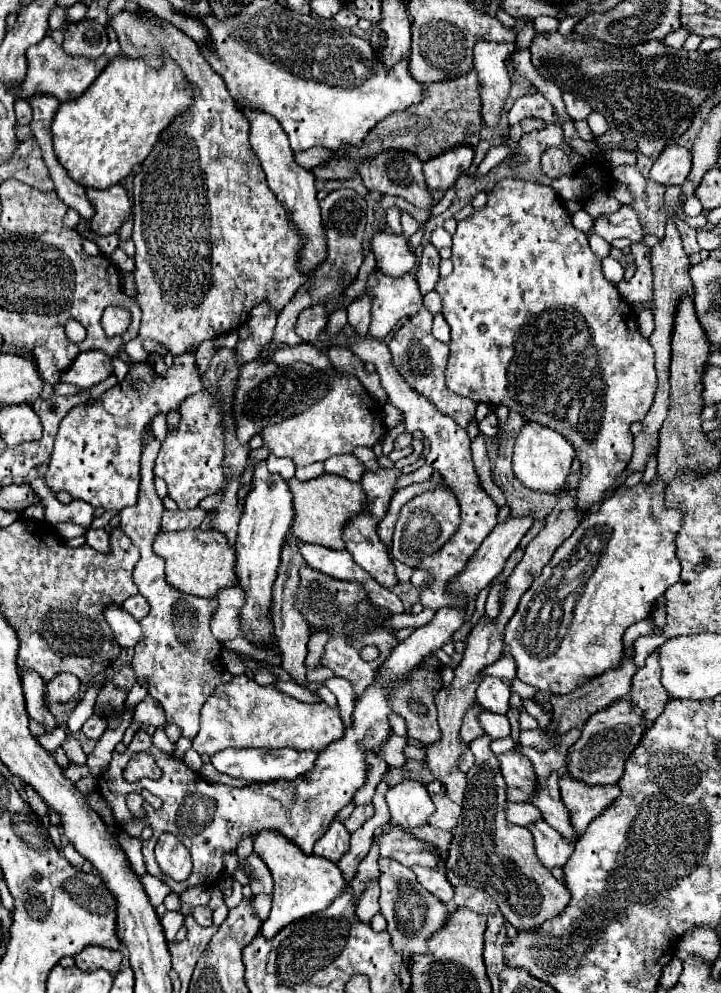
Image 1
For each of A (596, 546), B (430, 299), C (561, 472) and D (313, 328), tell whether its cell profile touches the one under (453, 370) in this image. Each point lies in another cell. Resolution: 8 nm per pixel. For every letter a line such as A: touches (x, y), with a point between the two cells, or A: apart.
A: touches (598, 506)
B: touches (440, 297)
C: touches (556, 431)
D: apart

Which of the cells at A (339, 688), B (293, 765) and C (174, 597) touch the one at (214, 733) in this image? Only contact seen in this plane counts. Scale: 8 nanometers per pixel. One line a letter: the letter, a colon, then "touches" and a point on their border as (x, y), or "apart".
A: touches (341, 716)
B: touches (263, 749)
C: touches (206, 702)

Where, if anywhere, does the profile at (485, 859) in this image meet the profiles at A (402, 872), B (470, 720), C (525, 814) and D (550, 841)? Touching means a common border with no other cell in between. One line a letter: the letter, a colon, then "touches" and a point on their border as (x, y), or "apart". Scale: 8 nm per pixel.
A: apart
B: touches (475, 737)
C: touches (509, 820)
D: touches (535, 851)

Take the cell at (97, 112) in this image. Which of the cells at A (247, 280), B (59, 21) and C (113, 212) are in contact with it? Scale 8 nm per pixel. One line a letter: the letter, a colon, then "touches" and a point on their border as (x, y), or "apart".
A: touches (176, 116)
B: apart
C: touches (103, 189)

